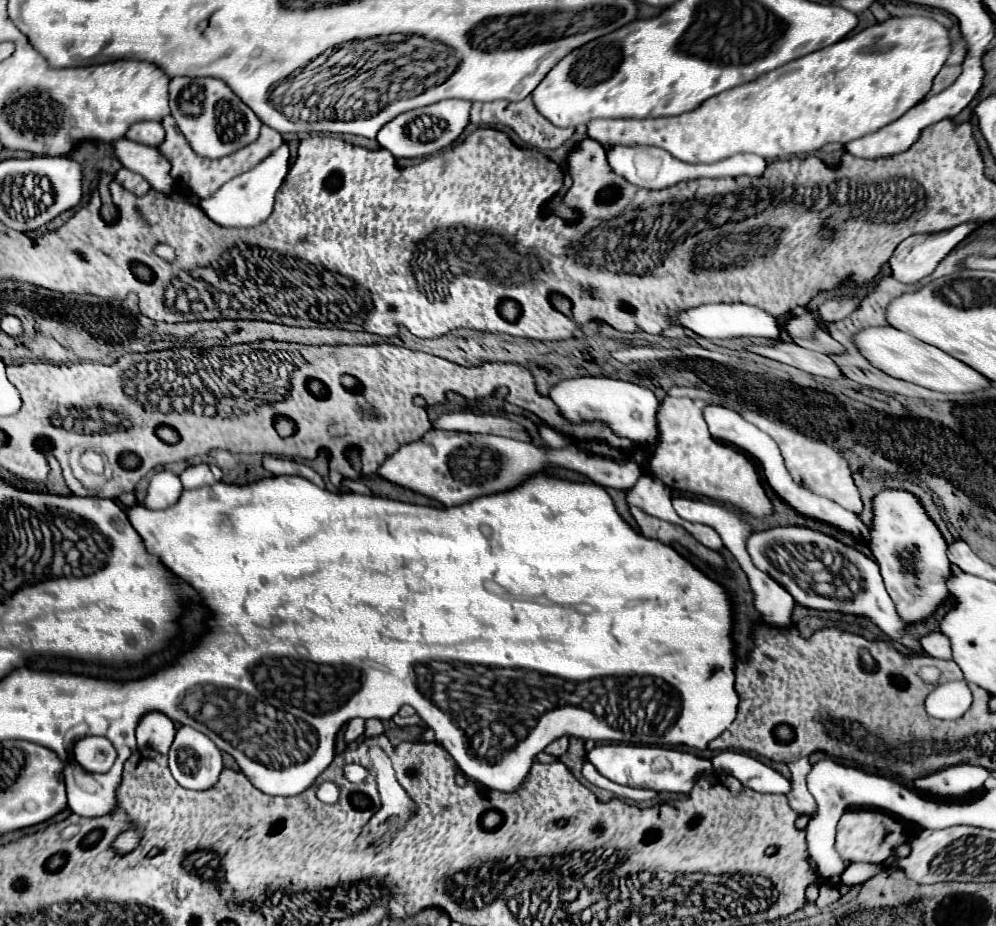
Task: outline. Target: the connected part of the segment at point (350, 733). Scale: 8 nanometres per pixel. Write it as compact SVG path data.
M355 718L347 724L347 730L345 730L345 742L353 742L357 740L359 736L363 734L363 720L361 718Z

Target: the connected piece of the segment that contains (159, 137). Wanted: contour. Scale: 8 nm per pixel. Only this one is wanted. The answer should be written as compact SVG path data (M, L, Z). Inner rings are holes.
M137 122L129 128L125 138L145 146L159 146L165 138L165 130L159 122Z

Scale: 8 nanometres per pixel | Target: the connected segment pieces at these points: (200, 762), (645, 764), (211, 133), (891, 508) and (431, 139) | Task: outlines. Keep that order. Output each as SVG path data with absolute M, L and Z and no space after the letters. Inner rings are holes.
M181 726L177 730L177 736L171 744L169 750L169 770L173 774L173 778L177 780L179 786L187 788L187 790L209 790L217 784L219 774L223 770L223 760L221 760L221 752L219 748L199 730L193 730L189 726Z
M626 743L597 744L587 752L587 760L597 772L617 784L631 788L649 788L655 792L691 792L699 774L711 774L713 764L689 752L659 745L635 746Z
M179 76L169 82L169 108L177 122L177 128L201 158L217 160L229 156L243 146L251 144L259 136L261 120L255 118L253 110L245 106L225 82L217 78L187 78Z
M883 490L873 500L875 518L873 518L873 556L879 562L881 576L885 580L887 592L893 598L901 618L913 624L931 616L937 606L947 598L945 580L951 574L951 562L947 560L947 544L937 530L937 526L929 520L919 500L905 490ZM901 552L913 554L913 570L907 570L909 562L901 556Z
M441 100L431 106L403 112L401 116L393 118L383 126L383 130L377 134L377 142L383 148L387 148L395 158L429 156L433 152L439 152L451 146L457 140L457 136L469 124L469 110L471 110L471 104L467 100Z

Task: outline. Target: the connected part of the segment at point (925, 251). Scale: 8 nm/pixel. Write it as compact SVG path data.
M965 222L961 226L937 234L905 238L889 258L893 278L905 284L913 284L929 276L937 268L937 264L977 226L979 226L977 222Z

